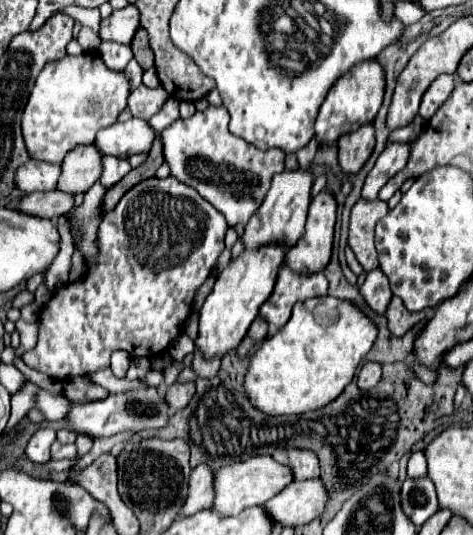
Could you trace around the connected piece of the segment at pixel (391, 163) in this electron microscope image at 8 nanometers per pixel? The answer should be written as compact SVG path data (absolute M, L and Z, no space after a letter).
M389 144L381 156L377 158L373 170L367 174L365 178L365 186L361 196L365 200L375 200L377 192L381 188L381 184L385 184L393 174L397 174L399 170L403 170L403 166L409 160L409 144Z

